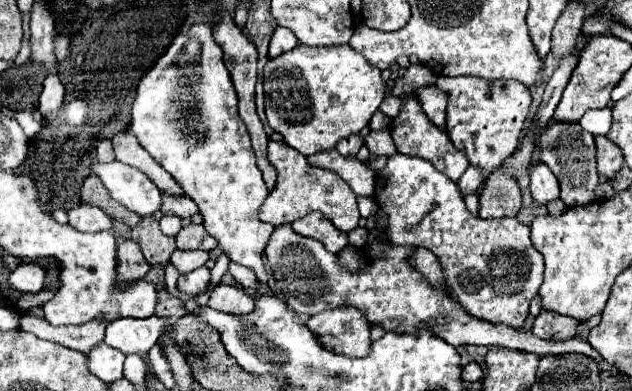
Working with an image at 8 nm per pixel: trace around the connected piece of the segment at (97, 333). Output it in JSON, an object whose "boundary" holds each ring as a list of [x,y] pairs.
{"boundary":[[[31,314],[21,316],[21,330],[31,332],[37,338],[57,342],[71,350],[79,350],[83,354],[89,354],[91,348],[103,342],[105,326],[107,324],[101,318],[81,324],[81,326],[51,326],[47,324],[45,318],[35,318]]]}

